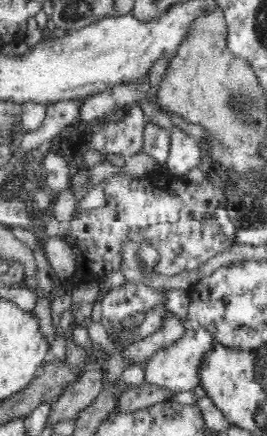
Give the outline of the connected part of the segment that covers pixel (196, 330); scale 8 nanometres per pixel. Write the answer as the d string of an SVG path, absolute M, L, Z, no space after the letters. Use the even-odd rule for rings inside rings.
M187 317L181 319L181 325L183 325L184 331L174 343L158 349L152 359L141 364L145 381L162 388L170 388L176 393L192 391L194 387L200 385L200 367L202 367L206 355L216 347L214 332L210 332L204 324Z

